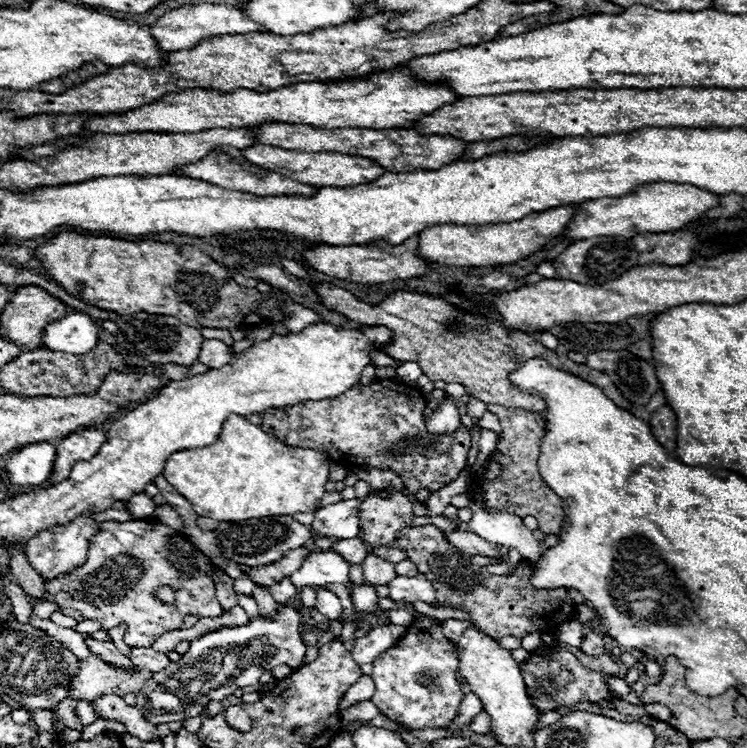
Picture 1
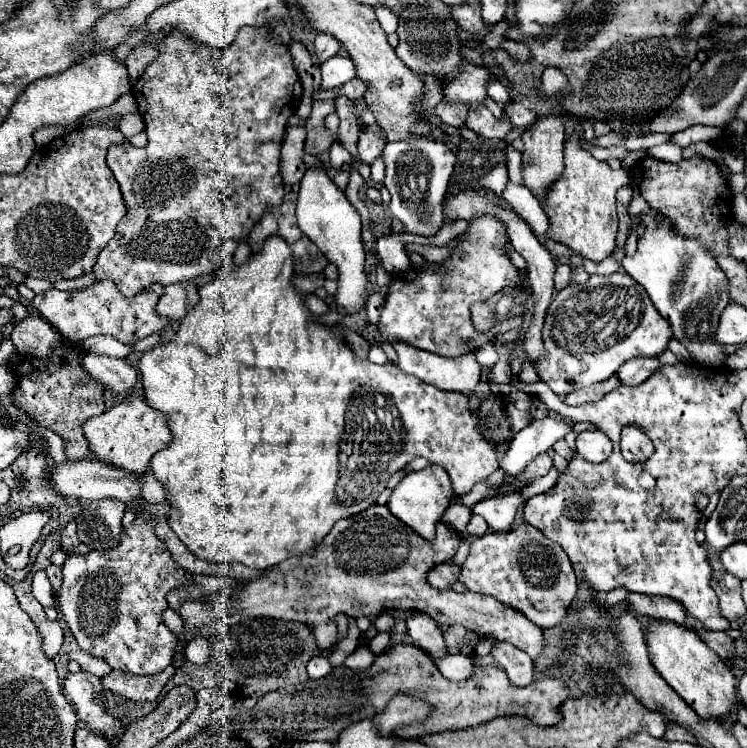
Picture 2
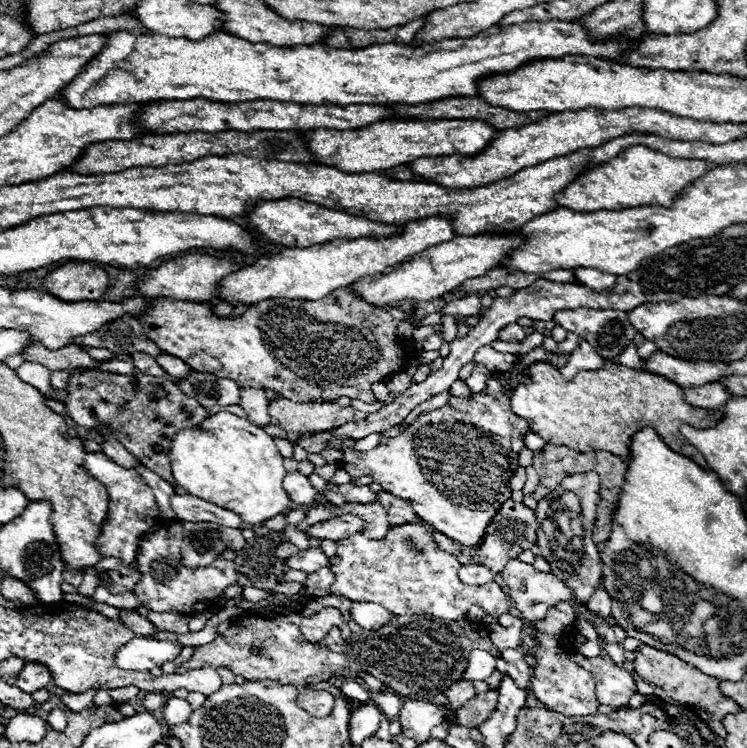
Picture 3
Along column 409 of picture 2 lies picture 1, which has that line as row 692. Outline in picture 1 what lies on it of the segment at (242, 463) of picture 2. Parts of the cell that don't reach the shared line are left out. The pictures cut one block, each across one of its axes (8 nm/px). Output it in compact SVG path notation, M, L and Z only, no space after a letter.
M416 618L402 640L394 648L382 652L374 660L372 680L376 692L372 702L378 710L410 728L448 728L458 712L464 698L462 686L456 678L458 654L452 640L442 634L442 626L432 618Z

